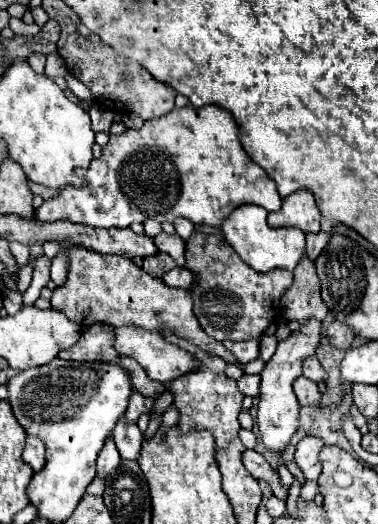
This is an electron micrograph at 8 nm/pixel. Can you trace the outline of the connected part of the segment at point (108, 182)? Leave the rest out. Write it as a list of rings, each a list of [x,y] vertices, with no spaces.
[[[214,104],[210,106],[202,106],[202,108],[192,108],[192,106],[186,106],[186,108],[174,108],[172,112],[160,116],[160,118],[152,118],[152,120],[146,120],[144,126],[140,130],[126,130],[124,134],[112,134],[110,136],[110,142],[102,148],[102,156],[100,158],[94,158],[90,162],[88,168],[78,168],[76,174],[84,180],[84,186],[72,186],[72,184],[66,184],[64,188],[60,188],[58,196],[46,200],[40,208],[36,210],[36,220],[40,222],[54,222],[54,220],[70,220],[70,222],[80,222],[80,224],[90,224],[90,226],[100,226],[100,228],[128,228],[132,222],[146,222],[146,220],[156,220],[156,222],[174,222],[178,218],[186,218],[190,220],[192,224],[206,224],[206,226],[220,226],[238,206],[242,204],[256,204],[256,206],[262,206],[266,208],[268,212],[276,212],[280,210],[282,206],[282,198],[278,196],[278,190],[276,190],[276,184],[274,180],[268,178],[268,174],[256,164],[250,160],[250,156],[246,154],[246,150],[242,148],[240,144],[240,138],[238,138],[238,124],[234,122],[232,114],[224,108],[218,108]]]

